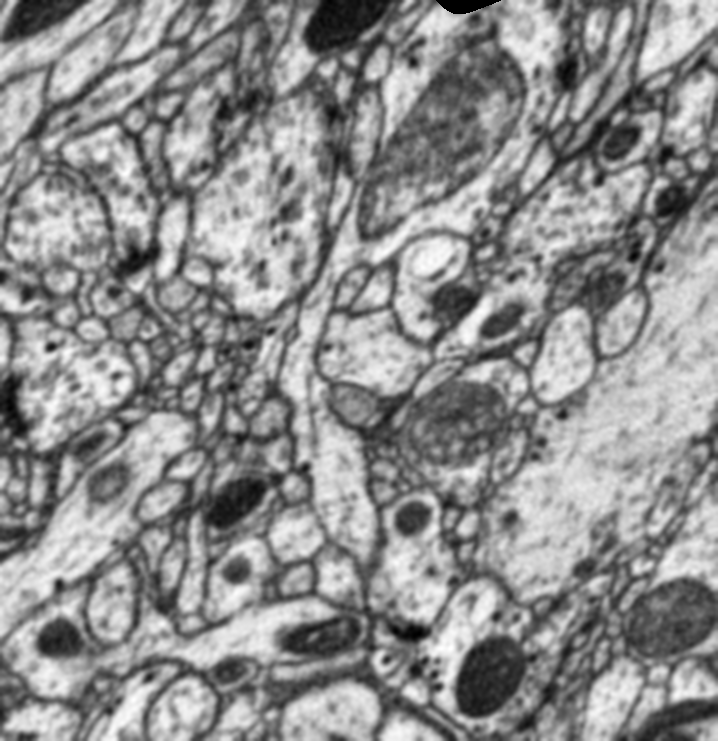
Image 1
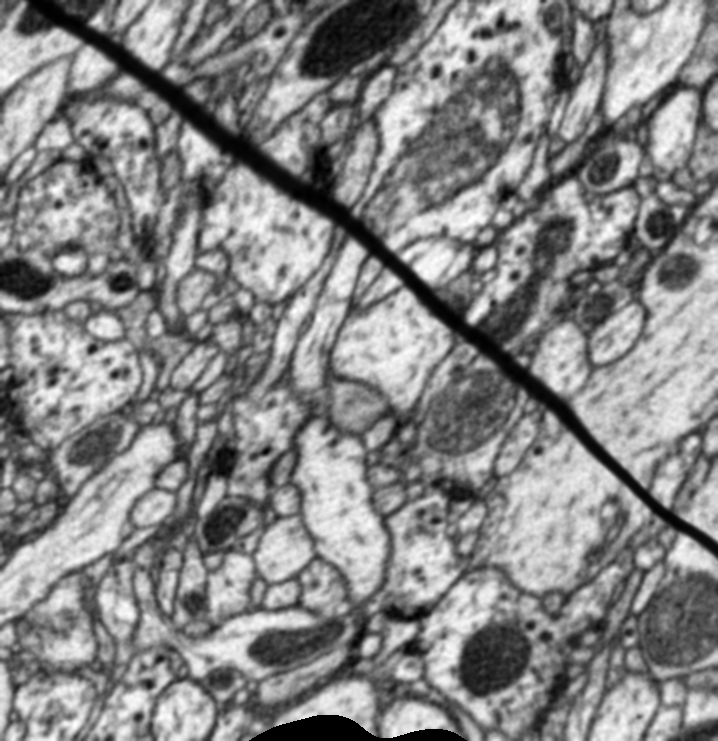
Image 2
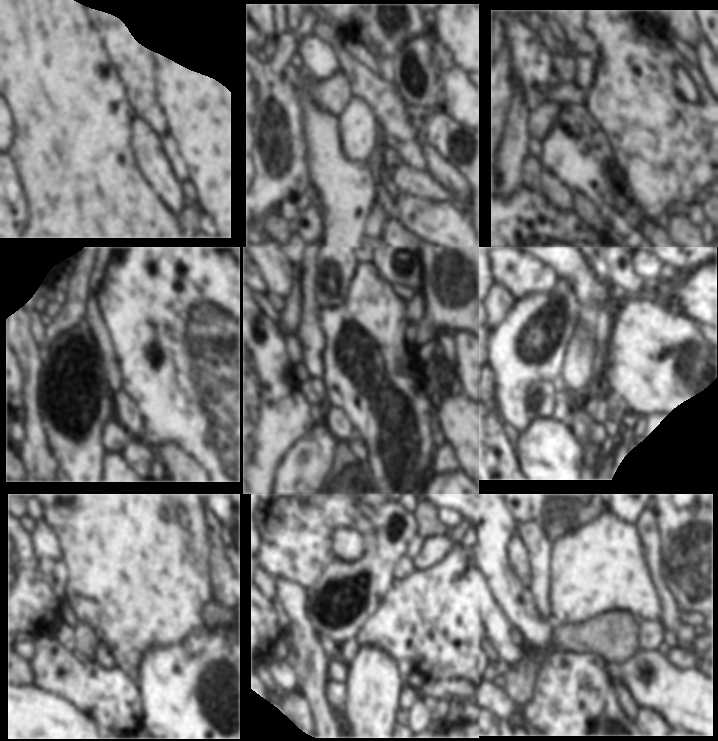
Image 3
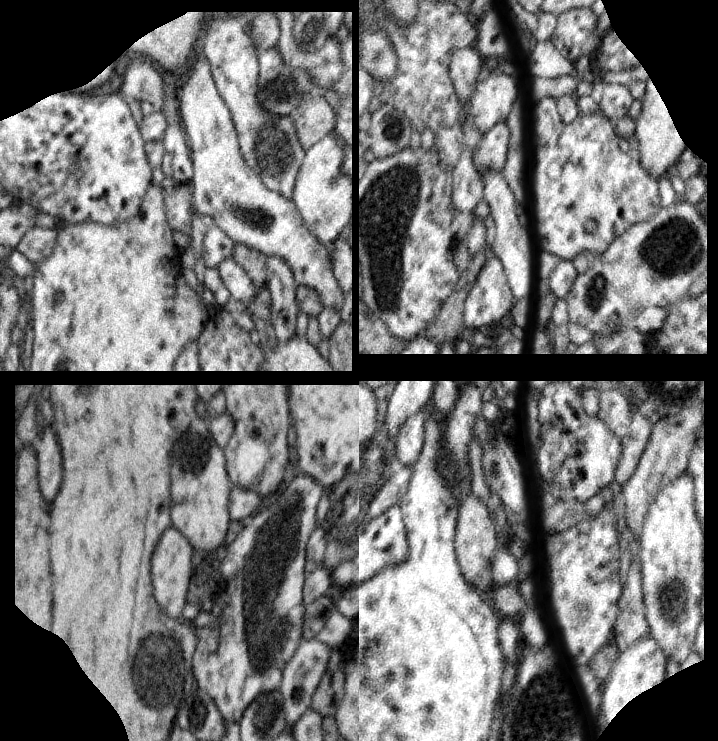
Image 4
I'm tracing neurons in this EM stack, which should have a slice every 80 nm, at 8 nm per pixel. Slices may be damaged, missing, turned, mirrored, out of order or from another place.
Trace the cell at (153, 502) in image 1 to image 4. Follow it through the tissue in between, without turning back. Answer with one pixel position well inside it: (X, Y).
(489, 103)

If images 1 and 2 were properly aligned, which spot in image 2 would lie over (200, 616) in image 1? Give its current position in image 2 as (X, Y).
(197, 620)

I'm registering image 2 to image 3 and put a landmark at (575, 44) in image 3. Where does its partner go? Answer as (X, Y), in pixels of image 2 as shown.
(255, 124)

